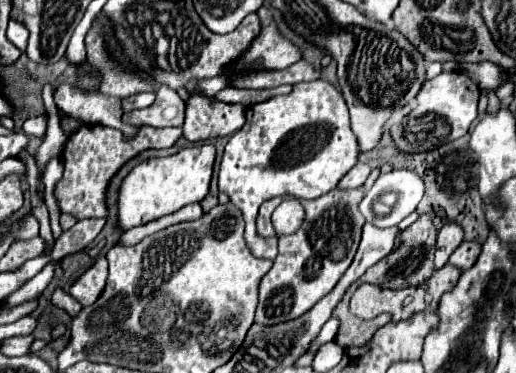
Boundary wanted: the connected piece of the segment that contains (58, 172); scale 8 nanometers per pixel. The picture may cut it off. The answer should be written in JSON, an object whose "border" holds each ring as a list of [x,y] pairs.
{"border":[[[56,156],[56,158],[50,158],[42,170],[42,184],[44,184],[44,200],[46,200],[46,206],[50,210],[50,224],[52,224],[52,234],[54,234],[54,240],[60,238],[62,234],[62,228],[58,224],[58,202],[54,200],[54,188],[56,184],[60,182],[62,178],[62,172],[64,172],[64,164],[62,164],[62,156]]]}

